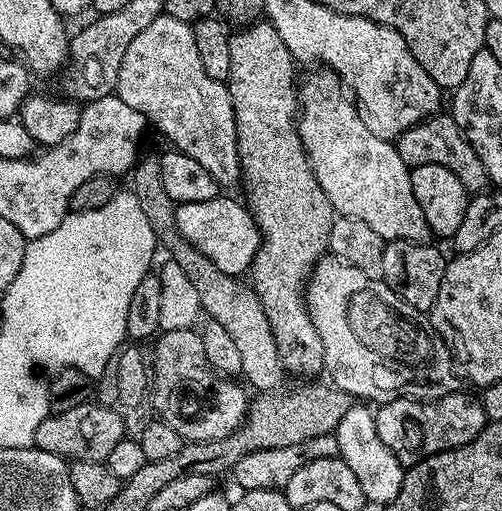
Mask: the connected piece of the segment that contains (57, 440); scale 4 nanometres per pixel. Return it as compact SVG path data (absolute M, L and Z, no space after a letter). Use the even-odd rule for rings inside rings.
M90 400L79 404L79 408L70 408L68 412L50 413L43 424L35 428L33 446L73 462L105 463L115 444L119 444L123 437L126 437L125 421L111 408L102 406L100 401Z

